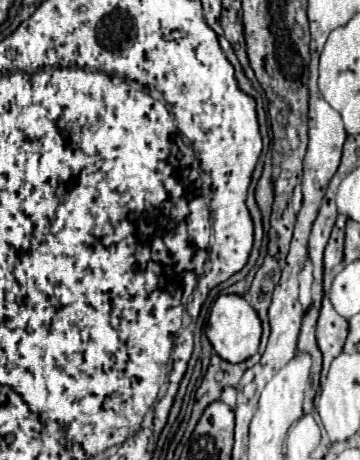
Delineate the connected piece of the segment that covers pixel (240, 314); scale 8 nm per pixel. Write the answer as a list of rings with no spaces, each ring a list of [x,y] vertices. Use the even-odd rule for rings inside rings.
[[[220,295],[216,299],[212,313],[210,313],[210,319],[208,319],[208,325],[206,325],[206,337],[212,343],[216,355],[220,355],[228,363],[242,363],[258,351],[260,335],[262,335],[260,319],[244,297]]]

